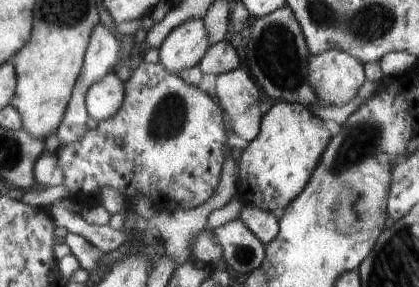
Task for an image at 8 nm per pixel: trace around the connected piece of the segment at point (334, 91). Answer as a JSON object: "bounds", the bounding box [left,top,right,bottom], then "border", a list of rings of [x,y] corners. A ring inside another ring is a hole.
{"bounds":[309,50,365,106],"border":[[[343,50],[309,57],[309,86],[323,106],[347,104],[365,80],[364,63]]]}

